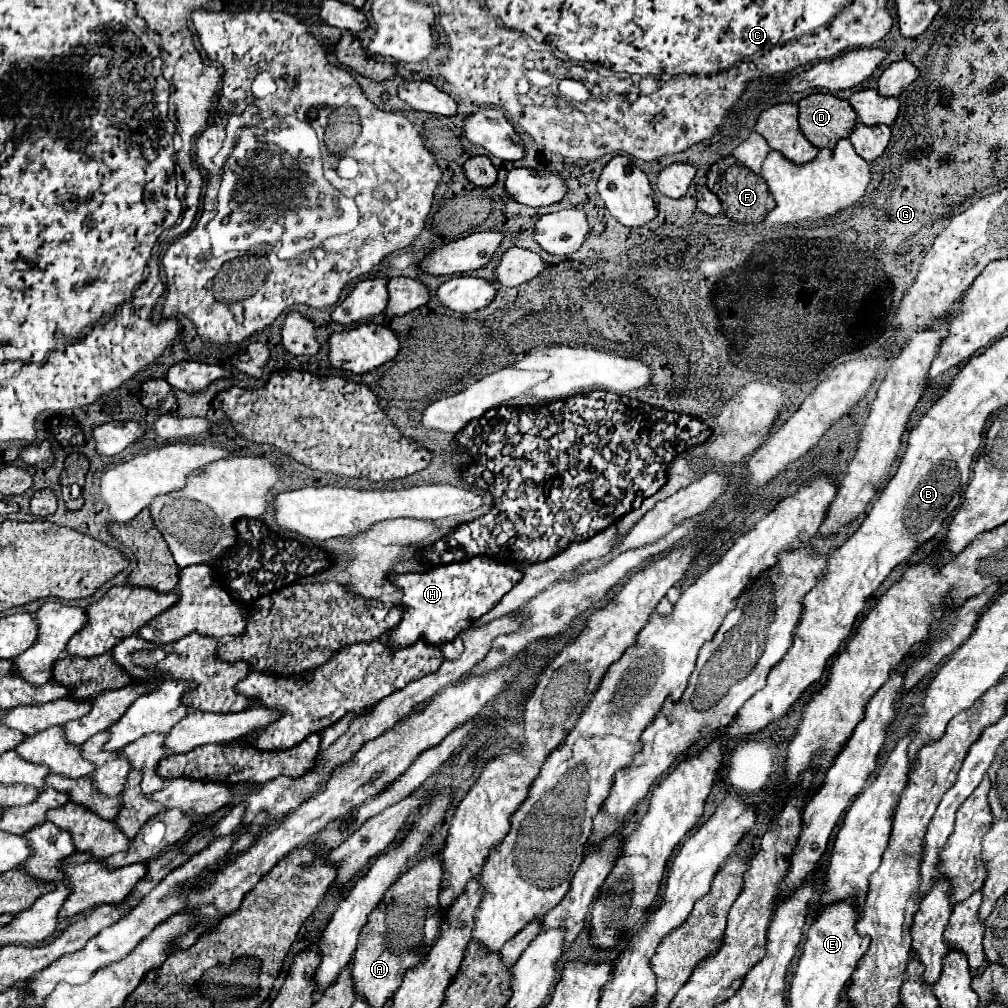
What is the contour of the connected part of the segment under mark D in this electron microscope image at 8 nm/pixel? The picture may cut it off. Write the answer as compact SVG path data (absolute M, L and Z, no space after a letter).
M810 94L808 98L800 100L798 106L800 106L800 128L816 148L834 150L836 142L848 138L856 128L856 112L852 110L852 106L846 100L834 98L832 94Z

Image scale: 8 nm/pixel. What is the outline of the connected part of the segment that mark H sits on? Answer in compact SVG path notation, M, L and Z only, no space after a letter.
M474 556L464 562L436 566L424 574L394 574L390 580L402 590L404 618L388 634L388 646L412 646L424 638L434 646L452 642L462 630L470 628L482 614L492 610L500 598L522 578L514 562L502 562L488 556Z

